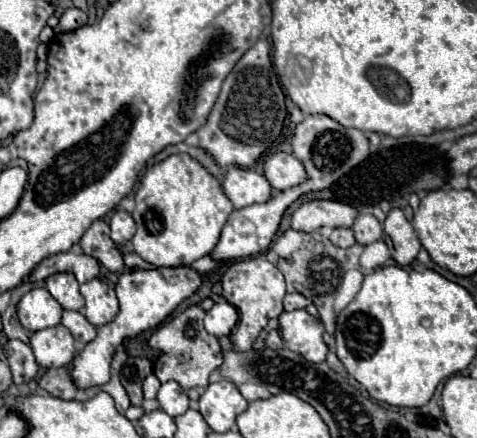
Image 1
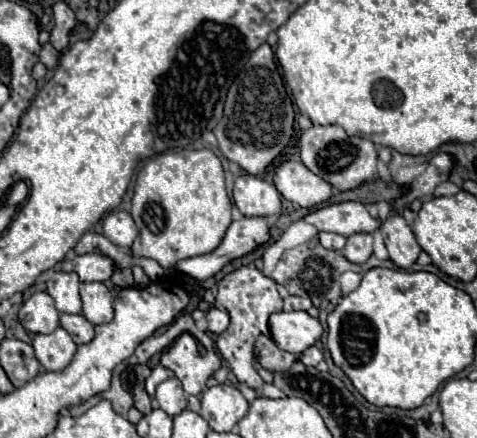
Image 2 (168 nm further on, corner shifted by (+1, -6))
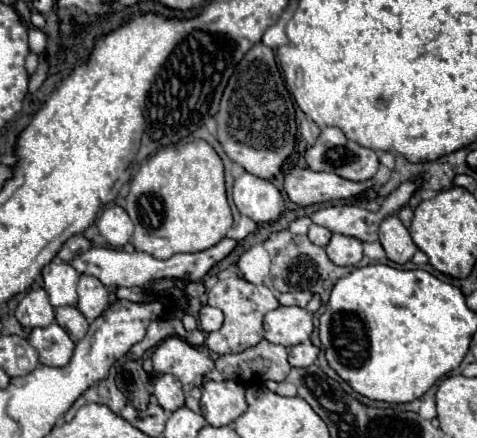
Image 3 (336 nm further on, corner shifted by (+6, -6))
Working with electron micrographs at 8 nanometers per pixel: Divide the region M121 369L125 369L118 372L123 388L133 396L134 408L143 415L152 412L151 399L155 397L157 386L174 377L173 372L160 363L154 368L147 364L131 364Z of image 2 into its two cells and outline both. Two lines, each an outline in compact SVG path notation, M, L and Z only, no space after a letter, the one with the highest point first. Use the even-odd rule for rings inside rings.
M160 363L156 365L152 368L151 375L148 376L145 384L147 395L154 398L157 386L172 377L174 377L174 375L171 370L167 370L167 368L164 368Z
M129 365L123 366L123 372L119 370L119 376L123 388L133 396L134 408L137 408L141 414L149 414L152 412L151 397L146 392L146 381L151 375L152 368L149 365Z

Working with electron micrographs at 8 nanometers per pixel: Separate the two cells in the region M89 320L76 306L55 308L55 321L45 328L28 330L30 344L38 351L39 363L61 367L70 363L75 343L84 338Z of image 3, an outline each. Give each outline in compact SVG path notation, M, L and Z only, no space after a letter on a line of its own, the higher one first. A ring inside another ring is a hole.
M76 306L55 308L55 321L68 332L68 336L75 343L84 338L90 327L89 320Z
M56 321L45 328L28 330L30 344L38 351L39 363L45 366L61 367L70 363L75 349L68 332Z

